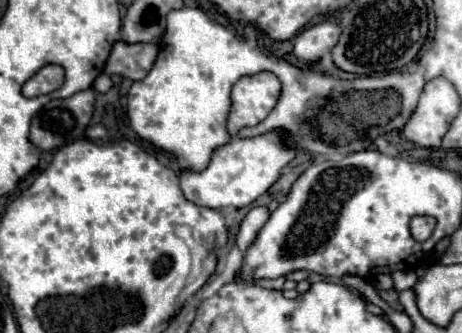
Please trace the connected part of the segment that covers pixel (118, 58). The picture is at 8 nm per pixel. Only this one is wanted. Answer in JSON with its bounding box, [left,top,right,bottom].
[106,41,158,81]

